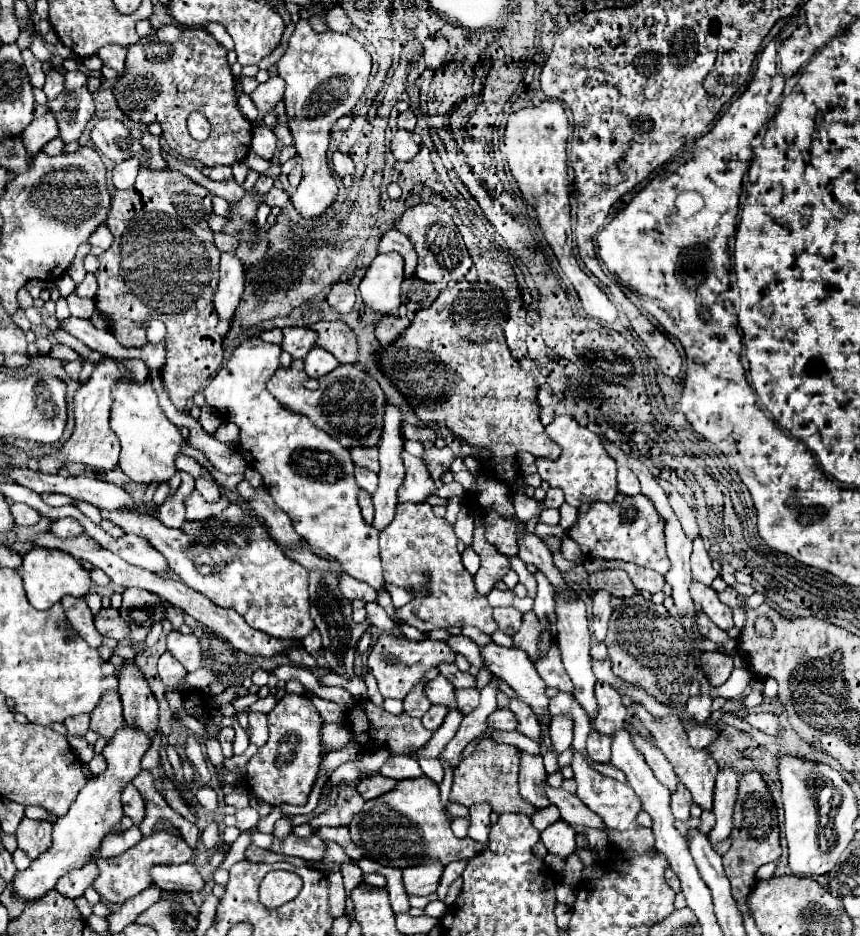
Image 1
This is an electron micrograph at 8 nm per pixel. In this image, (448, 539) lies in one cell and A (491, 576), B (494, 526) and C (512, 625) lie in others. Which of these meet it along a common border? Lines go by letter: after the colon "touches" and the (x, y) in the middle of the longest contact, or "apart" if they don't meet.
A: touches (476, 588)
B: apart
C: touches (494, 619)

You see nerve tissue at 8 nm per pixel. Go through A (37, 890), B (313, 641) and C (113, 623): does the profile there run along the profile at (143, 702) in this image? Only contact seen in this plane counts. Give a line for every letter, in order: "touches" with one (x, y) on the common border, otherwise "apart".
A: touches (139, 729)
B: apart
C: apart

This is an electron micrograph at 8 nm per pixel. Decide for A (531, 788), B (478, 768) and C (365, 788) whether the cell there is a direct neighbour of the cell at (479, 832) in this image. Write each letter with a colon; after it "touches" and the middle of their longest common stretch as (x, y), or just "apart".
A: apart
B: touches (482, 802)
C: apart

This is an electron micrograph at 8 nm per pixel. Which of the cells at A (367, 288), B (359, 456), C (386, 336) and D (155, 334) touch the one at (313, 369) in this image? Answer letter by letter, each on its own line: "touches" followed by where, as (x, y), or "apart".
A: apart
B: apart
C: apart
D: apart

